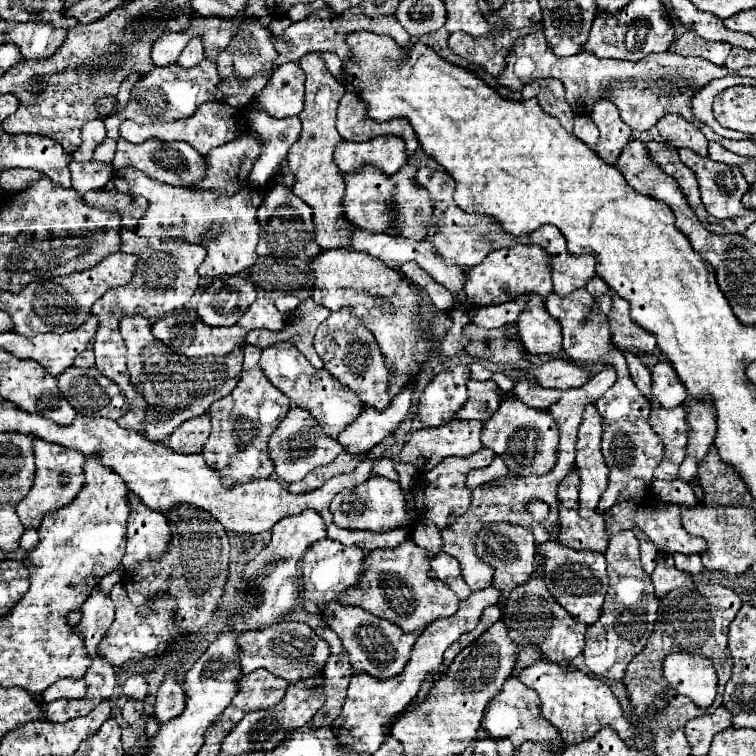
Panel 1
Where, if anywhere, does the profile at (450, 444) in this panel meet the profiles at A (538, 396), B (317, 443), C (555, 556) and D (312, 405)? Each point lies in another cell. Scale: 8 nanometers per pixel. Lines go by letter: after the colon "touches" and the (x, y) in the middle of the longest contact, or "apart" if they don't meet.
A: apart
B: apart
C: apart
D: apart

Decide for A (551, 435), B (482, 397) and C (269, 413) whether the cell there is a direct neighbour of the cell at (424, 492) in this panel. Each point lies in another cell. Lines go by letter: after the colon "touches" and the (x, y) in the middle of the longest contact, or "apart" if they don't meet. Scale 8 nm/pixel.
A: touches (490, 449)
B: apart
C: apart

